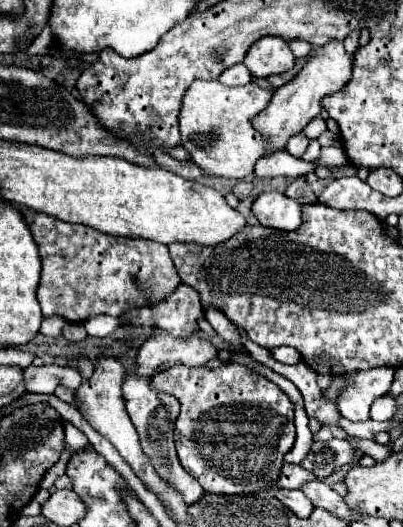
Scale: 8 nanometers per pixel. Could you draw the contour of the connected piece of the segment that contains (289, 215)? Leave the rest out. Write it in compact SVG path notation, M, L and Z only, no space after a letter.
M263 192L255 204L253 212L261 226L277 230L295 230L301 226L301 204L281 192Z

